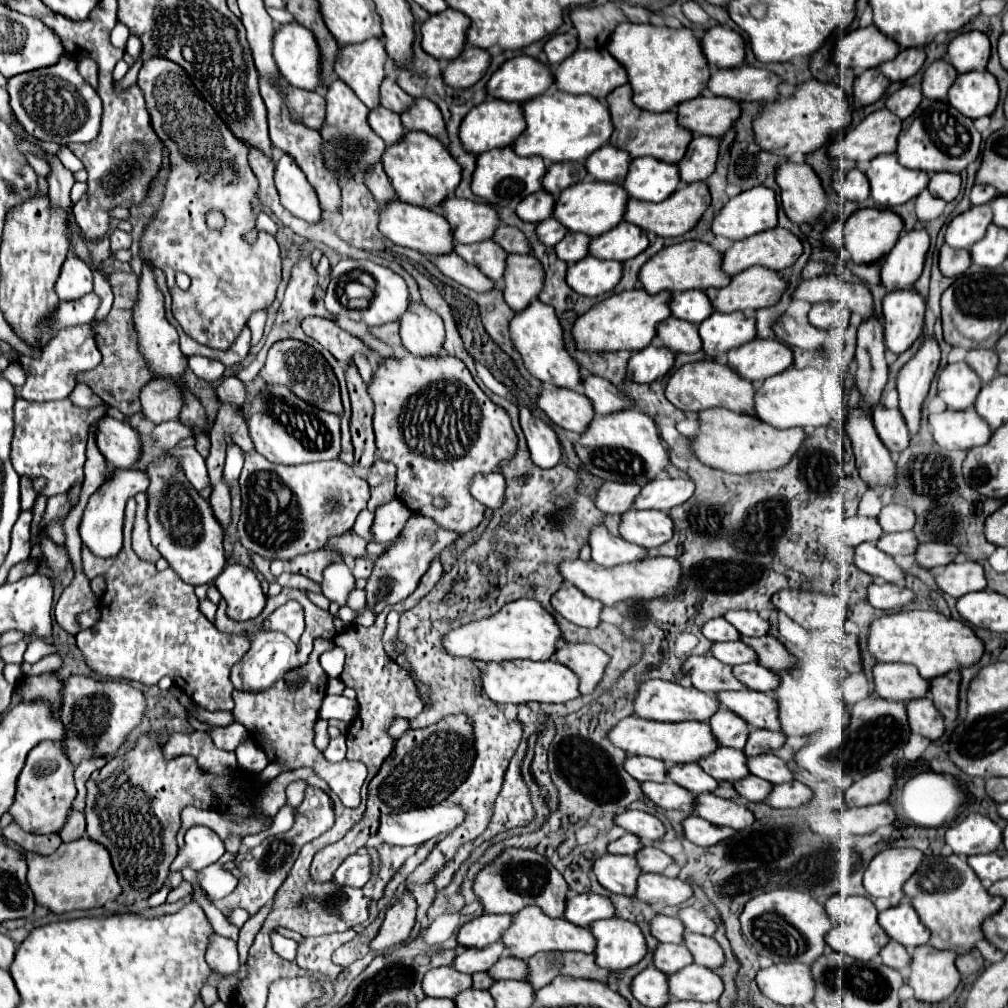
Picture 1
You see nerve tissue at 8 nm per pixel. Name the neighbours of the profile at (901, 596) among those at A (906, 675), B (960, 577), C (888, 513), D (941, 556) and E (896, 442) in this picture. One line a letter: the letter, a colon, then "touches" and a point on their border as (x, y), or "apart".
A: apart
B: apart
C: apart
D: apart
E: apart

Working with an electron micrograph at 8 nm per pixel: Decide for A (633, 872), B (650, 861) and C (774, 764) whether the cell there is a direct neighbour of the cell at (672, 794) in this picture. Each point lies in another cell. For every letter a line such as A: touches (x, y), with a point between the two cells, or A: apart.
A: apart
B: apart
C: apart

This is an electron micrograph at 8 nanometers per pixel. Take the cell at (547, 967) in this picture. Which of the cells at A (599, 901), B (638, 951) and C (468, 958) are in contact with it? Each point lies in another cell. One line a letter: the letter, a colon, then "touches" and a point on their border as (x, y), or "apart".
A: apart
B: touches (601, 966)
C: apart

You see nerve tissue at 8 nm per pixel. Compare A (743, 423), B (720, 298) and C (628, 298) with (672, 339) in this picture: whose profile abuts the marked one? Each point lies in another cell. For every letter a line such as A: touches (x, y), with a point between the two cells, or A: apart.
A: apart
B: apart
C: touches (659, 323)

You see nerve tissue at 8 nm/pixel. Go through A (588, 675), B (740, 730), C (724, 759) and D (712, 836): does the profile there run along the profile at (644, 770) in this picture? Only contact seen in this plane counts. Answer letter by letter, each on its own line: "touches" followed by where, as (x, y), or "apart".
A: apart
B: apart
C: apart
D: apart

